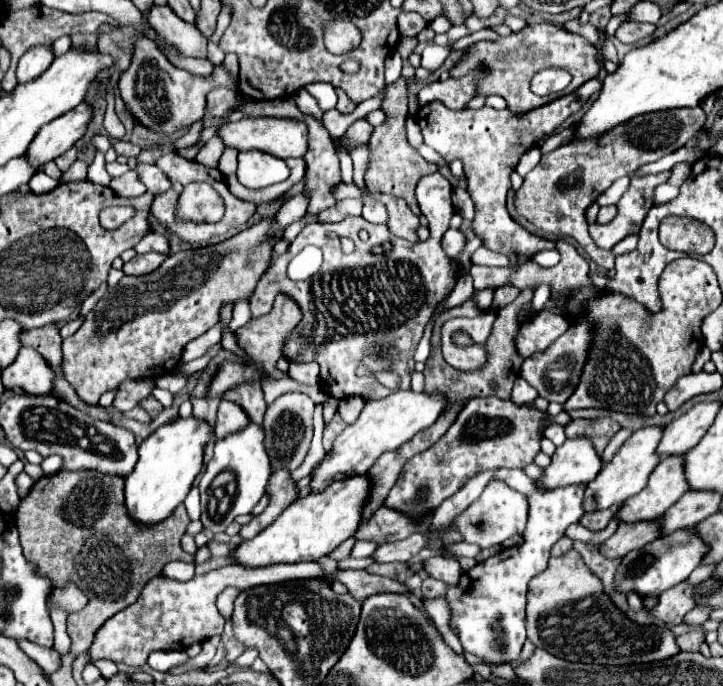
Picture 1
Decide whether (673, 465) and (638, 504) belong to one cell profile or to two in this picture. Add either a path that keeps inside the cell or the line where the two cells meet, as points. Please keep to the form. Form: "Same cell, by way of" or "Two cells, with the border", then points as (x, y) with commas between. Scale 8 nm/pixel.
Same cell, by way of (669, 478)

